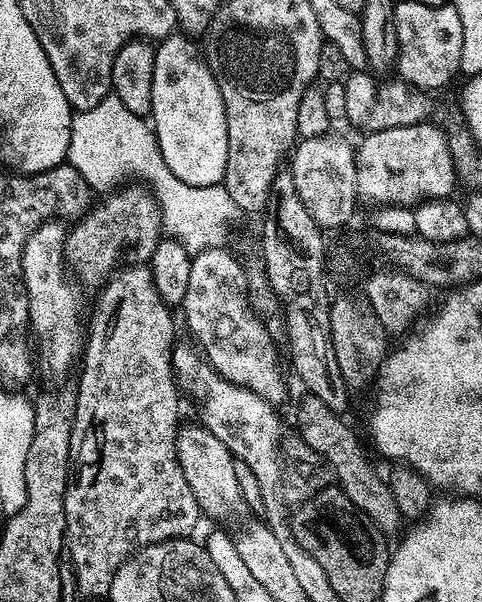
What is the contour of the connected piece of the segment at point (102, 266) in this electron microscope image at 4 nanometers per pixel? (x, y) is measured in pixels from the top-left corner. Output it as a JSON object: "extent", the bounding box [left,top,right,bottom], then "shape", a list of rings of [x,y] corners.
{"extent":[63,184,164,283],"shape":[[[123,184],[112,189],[99,203],[92,205],[67,234],[63,250],[67,258],[89,282],[102,283],[120,261],[119,254],[127,249],[135,253],[138,263],[146,263],[153,256],[157,244],[164,237],[162,209],[151,190],[143,184]]]}

